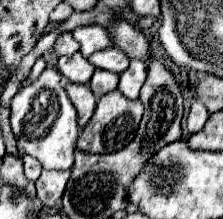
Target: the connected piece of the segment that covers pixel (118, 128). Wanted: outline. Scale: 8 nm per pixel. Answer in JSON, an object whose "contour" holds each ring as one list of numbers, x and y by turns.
{"contour":[[114,90,114,92,100,98,100,104,96,106,94,116,90,118,90,122,86,124,86,128,78,136,76,148,82,152,90,152,90,154,118,152,124,146,128,146,132,142,132,138,136,136,140,118,142,118,142,102,128,100,120,90]]}

